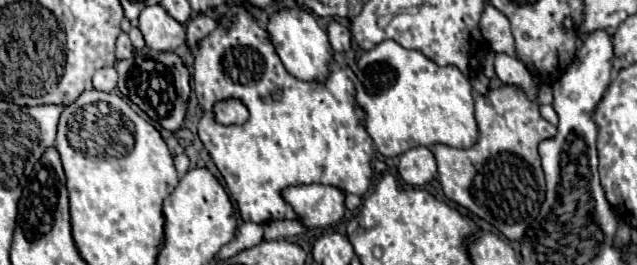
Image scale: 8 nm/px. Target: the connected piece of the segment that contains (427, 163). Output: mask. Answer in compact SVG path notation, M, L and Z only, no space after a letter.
M411 148L399 158L399 174L411 186L423 186L437 176L437 162L429 148Z

